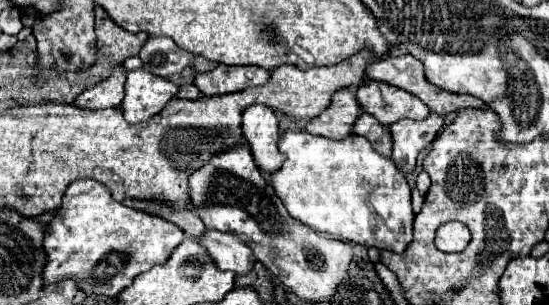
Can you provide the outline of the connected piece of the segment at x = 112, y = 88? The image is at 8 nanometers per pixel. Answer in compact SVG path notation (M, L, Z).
M118 65L112 69L110 77L94 87L88 87L82 95L76 97L74 105L80 109L108 109L108 107L120 107L124 99L124 81L122 81L124 69Z

